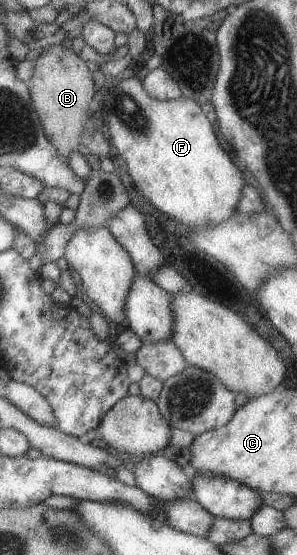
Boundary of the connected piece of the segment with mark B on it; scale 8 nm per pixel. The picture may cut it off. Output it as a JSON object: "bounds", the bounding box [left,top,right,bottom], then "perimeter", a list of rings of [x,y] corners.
{"bounds":[26,45,95,160],"perimeter":[[[60,45],[47,47],[34,60],[32,77],[26,86],[46,139],[54,146],[59,157],[67,160],[81,144],[83,125],[90,114],[89,101],[95,94],[88,62],[78,58],[70,47],[62,48]]]}

